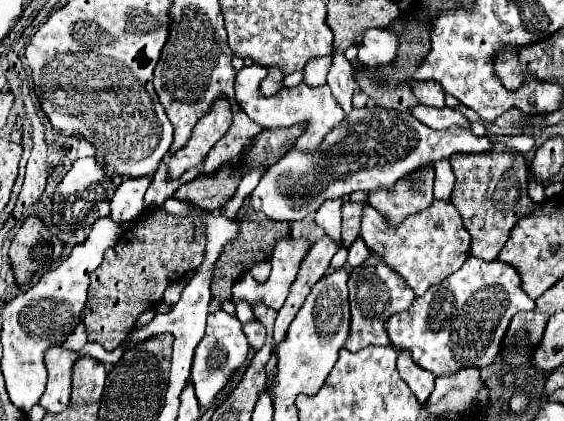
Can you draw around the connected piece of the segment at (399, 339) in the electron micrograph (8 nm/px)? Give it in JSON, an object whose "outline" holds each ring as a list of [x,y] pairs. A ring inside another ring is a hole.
{"outline":[[[470,256],[468,262],[444,282],[440,282],[440,286],[436,284],[424,296],[414,298],[408,310],[392,314],[392,318],[386,320],[386,332],[392,346],[396,350],[408,350],[412,354],[412,360],[420,368],[432,372],[434,376],[448,376],[468,366],[490,366],[500,354],[502,340],[512,316],[520,310],[532,310],[534,306],[534,300],[530,300],[524,290],[520,290],[520,278],[516,276],[516,270],[512,270],[512,266],[500,260],[480,262],[480,258]]]}

